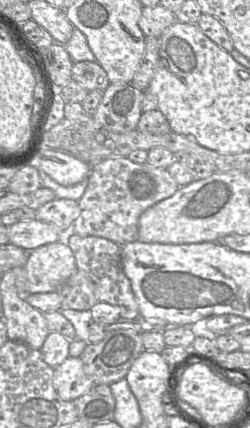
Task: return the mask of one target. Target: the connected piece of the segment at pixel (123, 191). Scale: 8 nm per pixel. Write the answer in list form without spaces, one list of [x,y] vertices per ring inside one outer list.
[[[117,157],[89,165],[88,185],[78,201],[79,215],[71,228],[71,232],[80,236],[102,237],[120,245],[138,241],[141,214],[179,189],[167,169],[154,167],[148,162],[139,164],[128,157]]]

